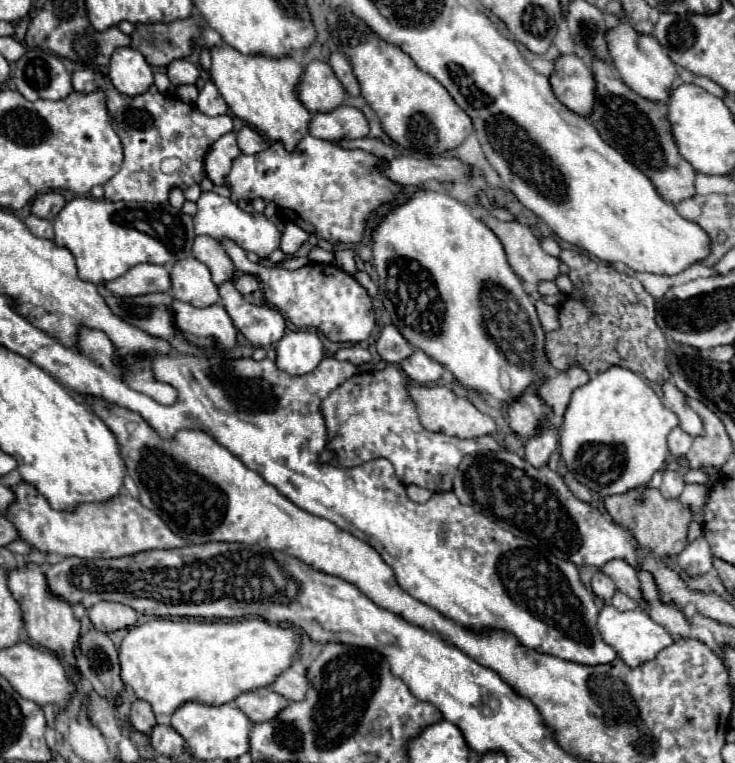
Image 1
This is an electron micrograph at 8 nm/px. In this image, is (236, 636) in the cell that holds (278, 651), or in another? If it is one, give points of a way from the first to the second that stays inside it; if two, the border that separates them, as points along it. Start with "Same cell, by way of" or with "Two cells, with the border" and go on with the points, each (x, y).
Same cell, by way of (256, 648)

